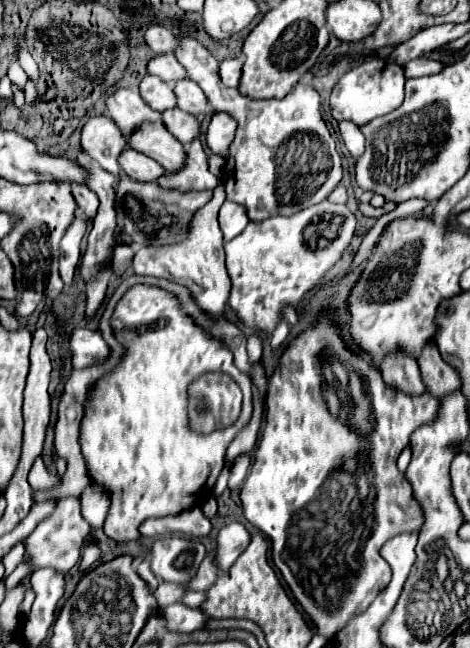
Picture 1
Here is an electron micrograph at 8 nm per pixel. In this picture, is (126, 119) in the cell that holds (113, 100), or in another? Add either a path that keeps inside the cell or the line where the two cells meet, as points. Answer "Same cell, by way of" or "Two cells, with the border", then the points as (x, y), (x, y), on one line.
Same cell, by way of (117, 110)

